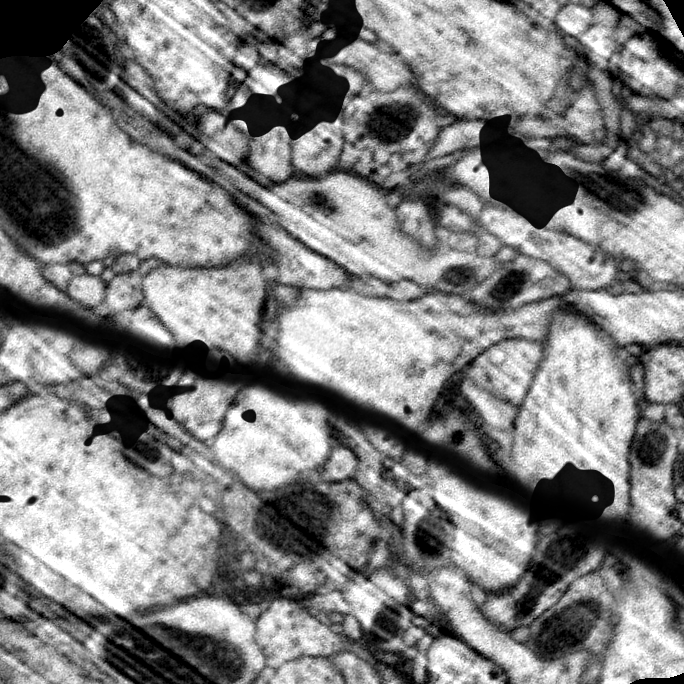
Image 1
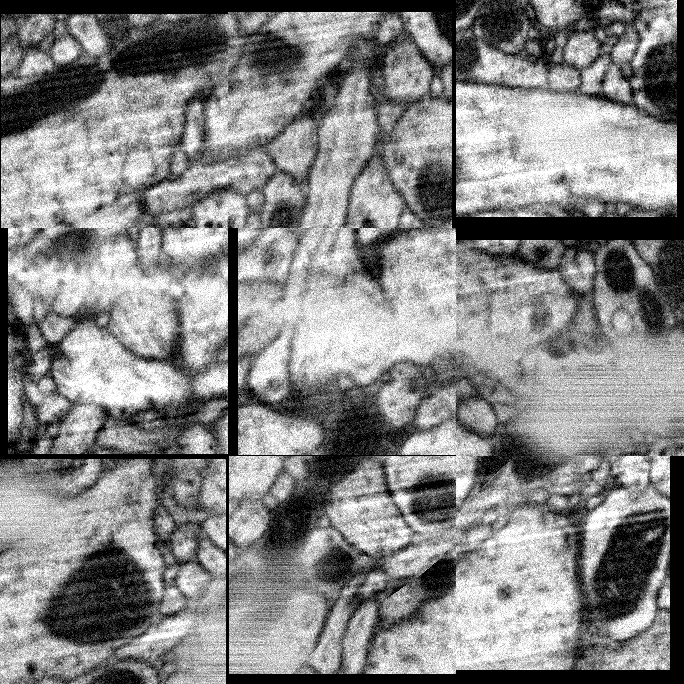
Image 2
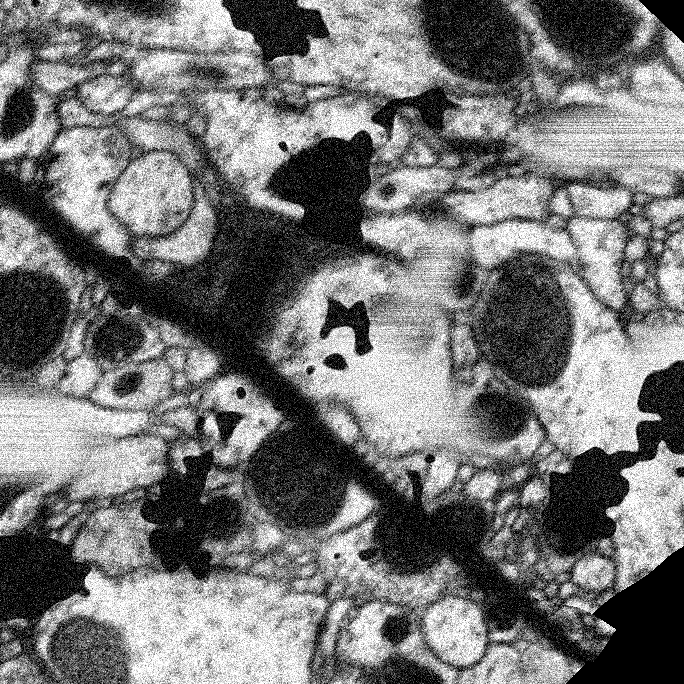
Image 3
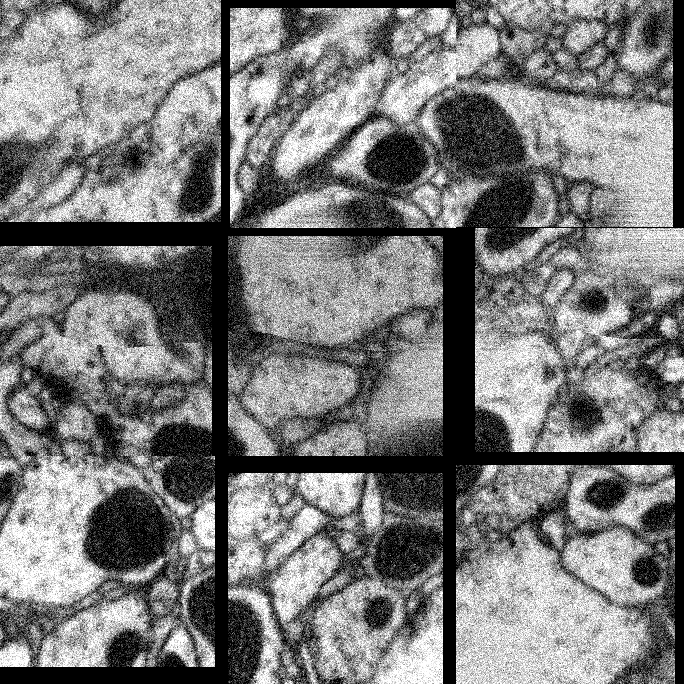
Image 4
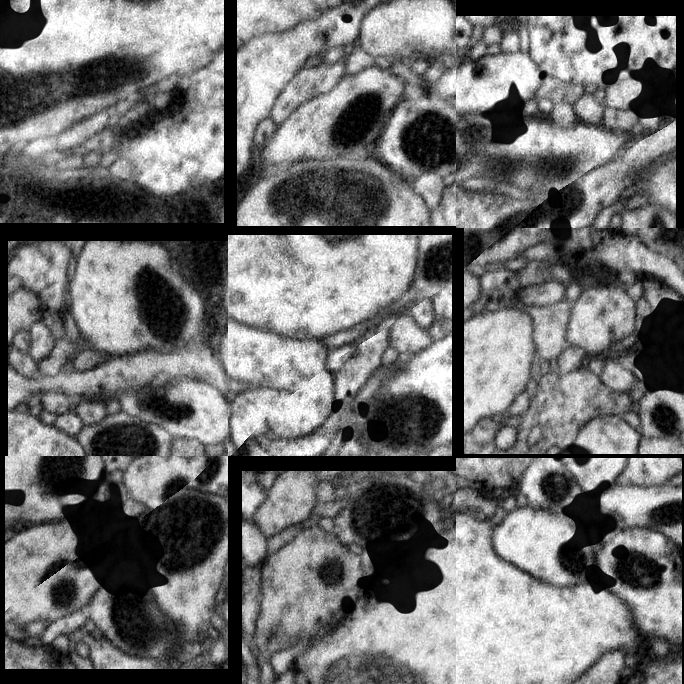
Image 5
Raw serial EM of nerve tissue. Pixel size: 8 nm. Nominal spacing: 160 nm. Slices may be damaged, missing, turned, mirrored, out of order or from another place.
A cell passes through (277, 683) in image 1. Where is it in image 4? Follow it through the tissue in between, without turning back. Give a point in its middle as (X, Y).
(670, 442)

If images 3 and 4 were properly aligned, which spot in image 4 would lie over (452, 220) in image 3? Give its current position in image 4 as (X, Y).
(334, 126)

